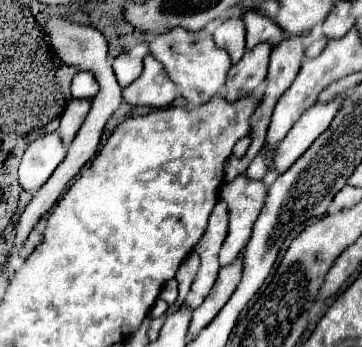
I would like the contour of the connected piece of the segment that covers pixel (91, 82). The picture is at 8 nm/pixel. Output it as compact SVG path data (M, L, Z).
M78 71L72 81L74 97L94 97L98 93L98 81L92 71Z

